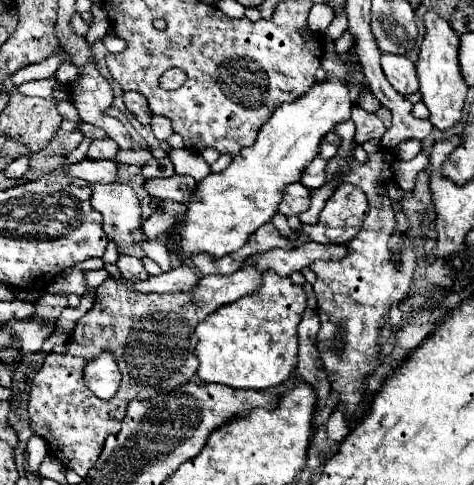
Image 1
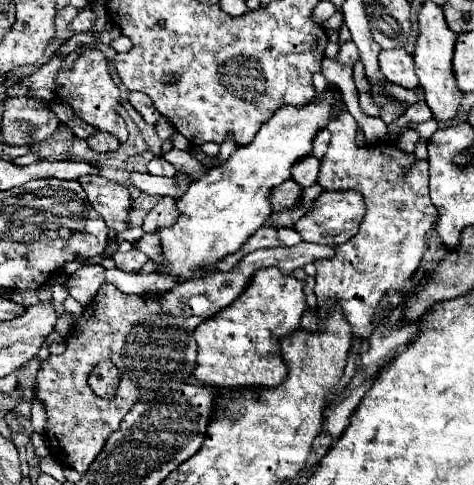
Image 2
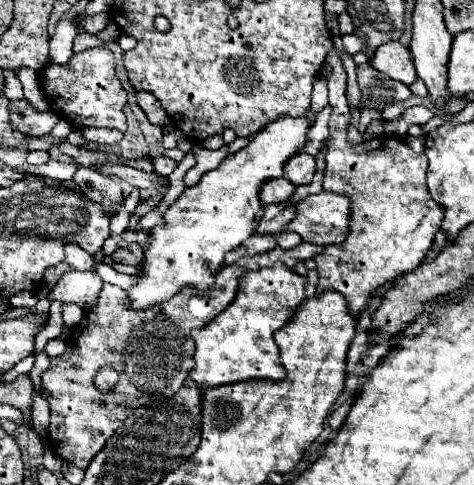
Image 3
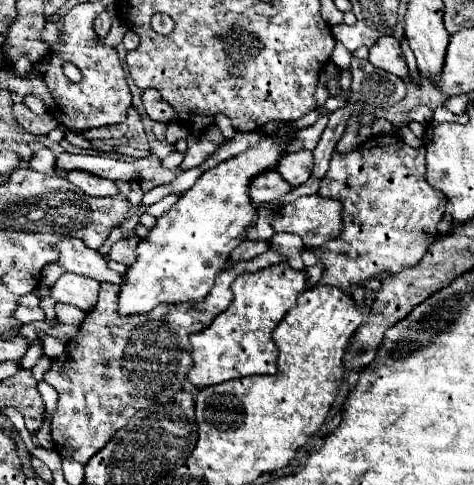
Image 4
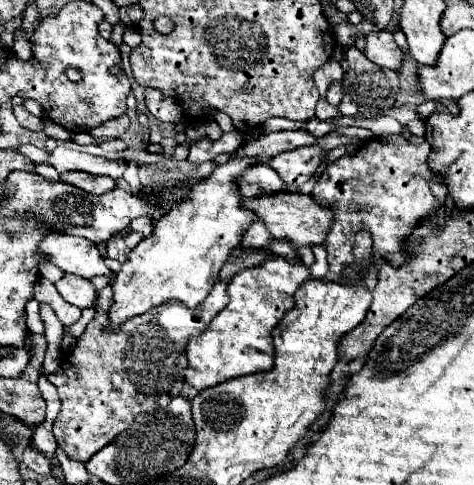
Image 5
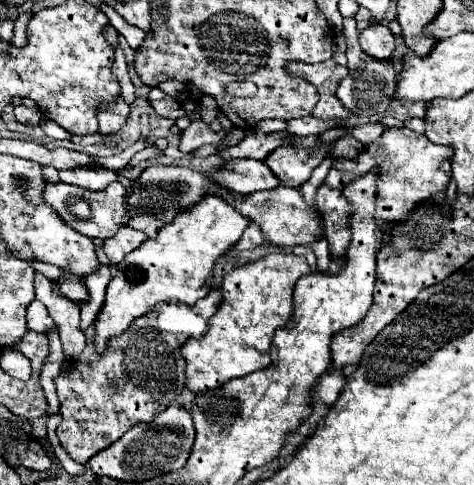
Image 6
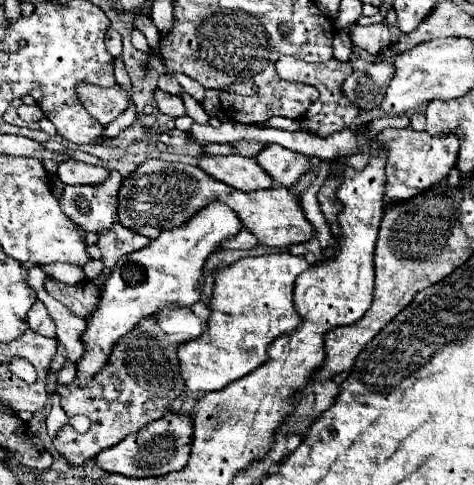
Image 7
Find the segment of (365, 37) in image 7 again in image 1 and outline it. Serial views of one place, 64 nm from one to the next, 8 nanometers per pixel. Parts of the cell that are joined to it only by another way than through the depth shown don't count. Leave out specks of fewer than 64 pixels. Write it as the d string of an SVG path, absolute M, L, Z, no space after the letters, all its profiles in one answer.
M382 54L382 68L388 76L388 82L394 86L396 92L402 96L418 92L418 76L414 64L406 56L394 56L394 54Z

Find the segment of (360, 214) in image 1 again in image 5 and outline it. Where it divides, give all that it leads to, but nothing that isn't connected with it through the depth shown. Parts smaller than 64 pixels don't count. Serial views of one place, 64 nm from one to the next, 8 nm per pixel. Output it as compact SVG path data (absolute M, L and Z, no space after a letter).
M282 192L282 194L274 194L274 196L258 196L258 198L244 200L244 202L254 214L258 214L264 220L266 228L270 230L270 234L274 238L290 240L296 246L322 244L328 236L328 228L332 228L332 210L316 204L316 200L312 196Z

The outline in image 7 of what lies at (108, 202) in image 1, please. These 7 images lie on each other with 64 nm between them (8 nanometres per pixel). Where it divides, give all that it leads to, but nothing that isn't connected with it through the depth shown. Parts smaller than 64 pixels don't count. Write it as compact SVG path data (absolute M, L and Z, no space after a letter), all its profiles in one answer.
M68 160L58 166L58 178L64 184L102 184L108 180L108 170L100 166L90 166L78 160Z

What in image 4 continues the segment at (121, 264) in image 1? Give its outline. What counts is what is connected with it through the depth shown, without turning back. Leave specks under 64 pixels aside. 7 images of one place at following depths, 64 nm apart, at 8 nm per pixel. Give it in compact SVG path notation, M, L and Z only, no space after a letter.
M134 236L134 238L122 238L122 240L118 240L118 242L112 246L108 258L130 266L130 264L136 260L136 246L138 246L138 242L140 242L140 240L138 240L136 236Z

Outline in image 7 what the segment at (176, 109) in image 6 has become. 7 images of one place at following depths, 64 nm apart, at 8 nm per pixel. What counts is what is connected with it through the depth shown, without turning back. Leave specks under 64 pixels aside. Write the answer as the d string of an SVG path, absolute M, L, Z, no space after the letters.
M154 90L154 98L156 98L156 106L162 114L168 114L172 118L178 118L178 116L184 116L186 110L184 110L184 104L182 104L182 98L178 96L172 96L172 94L166 94L162 90Z

